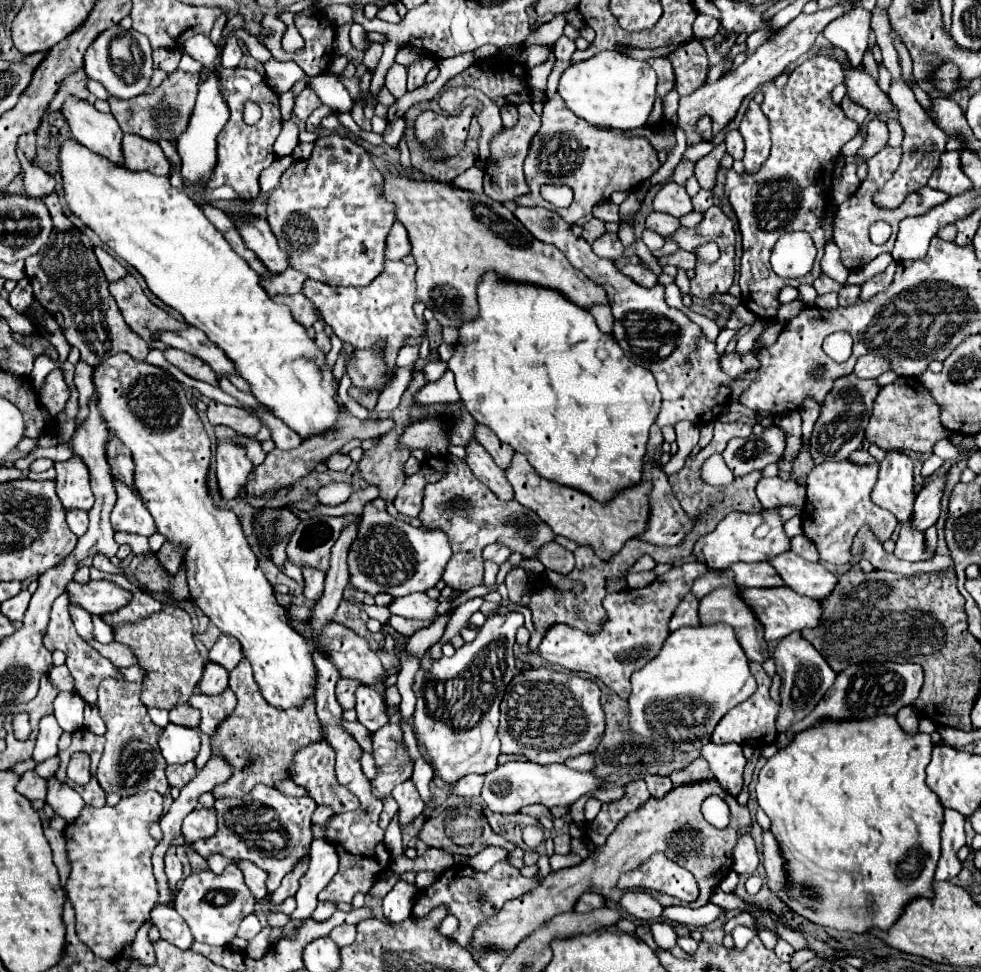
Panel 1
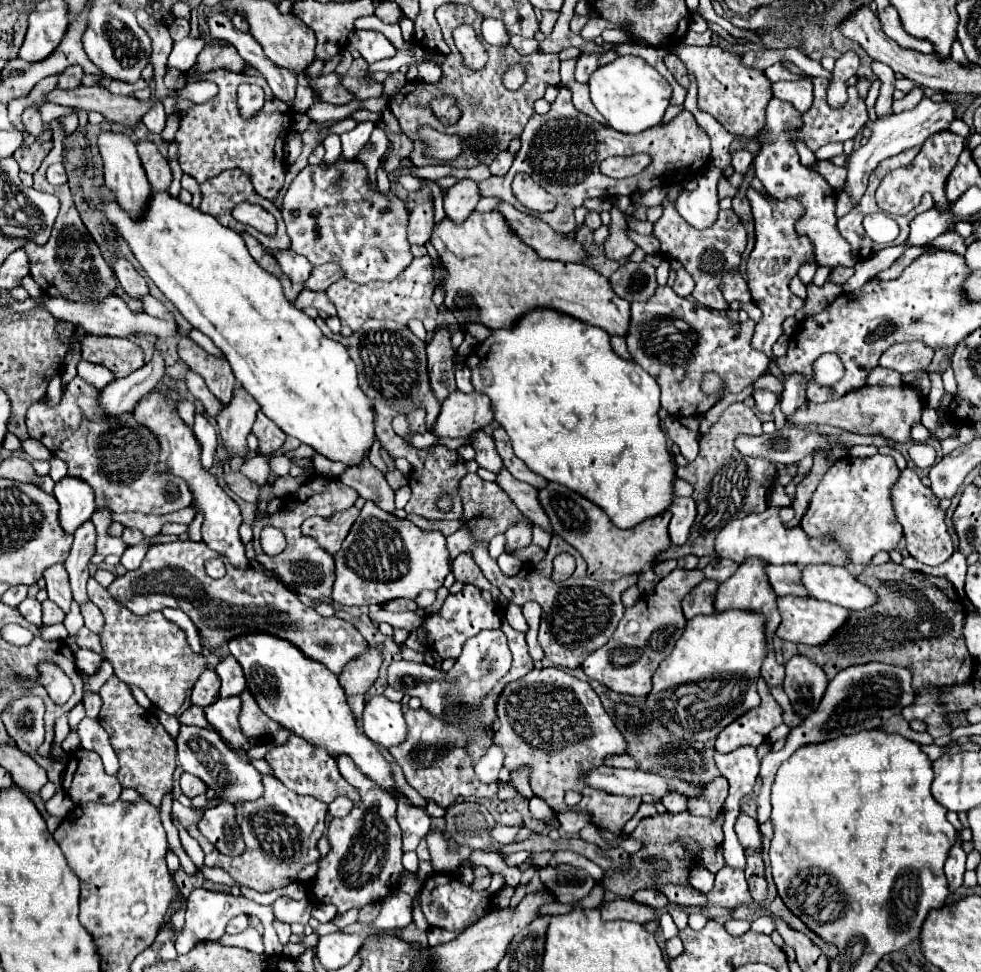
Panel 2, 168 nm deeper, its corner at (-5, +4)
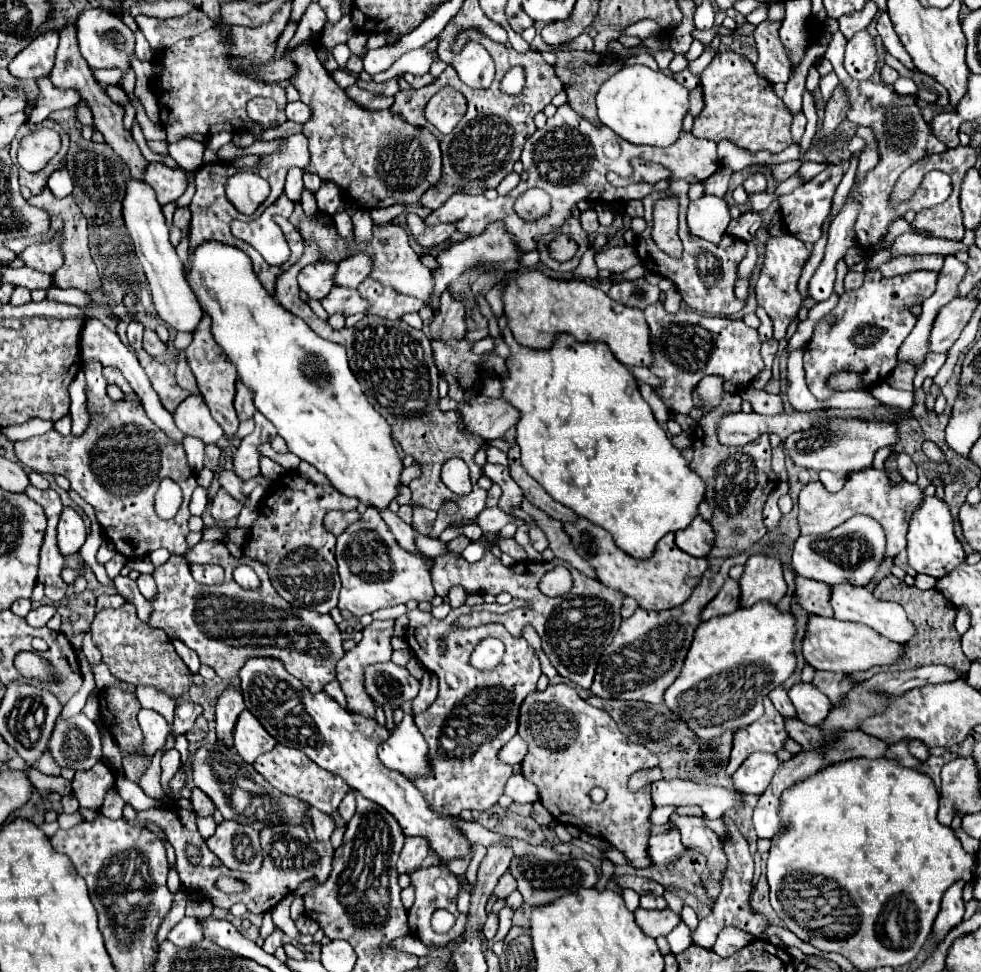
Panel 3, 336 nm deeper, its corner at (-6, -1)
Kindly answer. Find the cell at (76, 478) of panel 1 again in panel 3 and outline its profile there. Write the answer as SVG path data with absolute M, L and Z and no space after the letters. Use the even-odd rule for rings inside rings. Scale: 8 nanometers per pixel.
M64 508L60 522L58 522L58 548L62 556L76 554L86 540L84 520L72 508Z

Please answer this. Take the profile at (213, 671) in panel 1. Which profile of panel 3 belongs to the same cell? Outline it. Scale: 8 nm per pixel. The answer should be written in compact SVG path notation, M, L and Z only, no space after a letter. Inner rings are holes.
M190 700L186 702L180 702L176 706L176 712L174 712L174 722L172 722L172 736L178 738L182 734L186 734L192 726L194 726L194 720L202 714L202 706L200 704L194 704Z

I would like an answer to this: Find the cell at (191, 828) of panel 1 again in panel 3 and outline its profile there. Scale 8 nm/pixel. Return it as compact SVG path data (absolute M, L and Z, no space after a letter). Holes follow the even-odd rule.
M226 820L216 828L216 834L208 838L206 844L230 870L258 872L262 868L264 854L260 848L260 836L252 826Z

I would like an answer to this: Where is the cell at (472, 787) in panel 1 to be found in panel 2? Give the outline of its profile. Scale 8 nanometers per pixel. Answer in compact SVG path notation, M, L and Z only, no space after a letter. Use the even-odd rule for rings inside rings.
M493 745L493 747L487 751L485 759L481 759L481 763L475 765L475 775L477 775L483 783L495 783L501 767L503 767L501 749L499 749L497 745Z

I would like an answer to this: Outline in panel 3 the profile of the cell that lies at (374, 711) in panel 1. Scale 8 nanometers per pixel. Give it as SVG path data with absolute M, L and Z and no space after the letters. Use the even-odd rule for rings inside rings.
M404 716L390 738L378 748L382 764L394 772L404 774L408 780L416 780L430 774L428 744L418 732L412 716Z

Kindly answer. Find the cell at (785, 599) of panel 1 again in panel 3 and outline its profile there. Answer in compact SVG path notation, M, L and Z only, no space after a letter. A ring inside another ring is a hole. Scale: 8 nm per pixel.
M810 616L808 620L808 632L802 644L804 658L810 666L816 670L826 672L842 672L842 674L854 674L854 672L866 672L874 666L892 666L904 656L904 646L894 644L886 640L884 636L878 636L872 628L866 628L864 624L854 622L842 622L836 618L820 618Z

